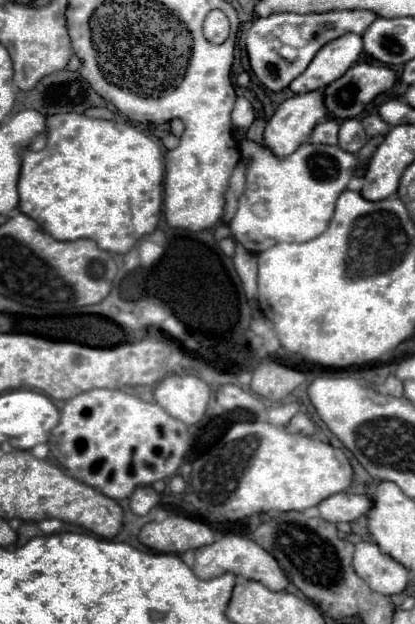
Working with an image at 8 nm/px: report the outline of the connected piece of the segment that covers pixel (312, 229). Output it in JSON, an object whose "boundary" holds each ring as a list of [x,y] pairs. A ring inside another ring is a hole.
{"boundary":[[[249,139],[241,141],[241,155],[249,157],[247,169],[247,187],[237,211],[237,219],[231,219],[229,229],[235,241],[245,249],[259,251],[273,243],[305,243],[319,237],[333,213],[337,197],[347,189],[349,179],[353,177],[357,159],[333,145],[301,145],[291,157],[275,157],[267,153],[263,145],[257,145]],[[245,207],[267,207],[267,215],[253,215]]]}

